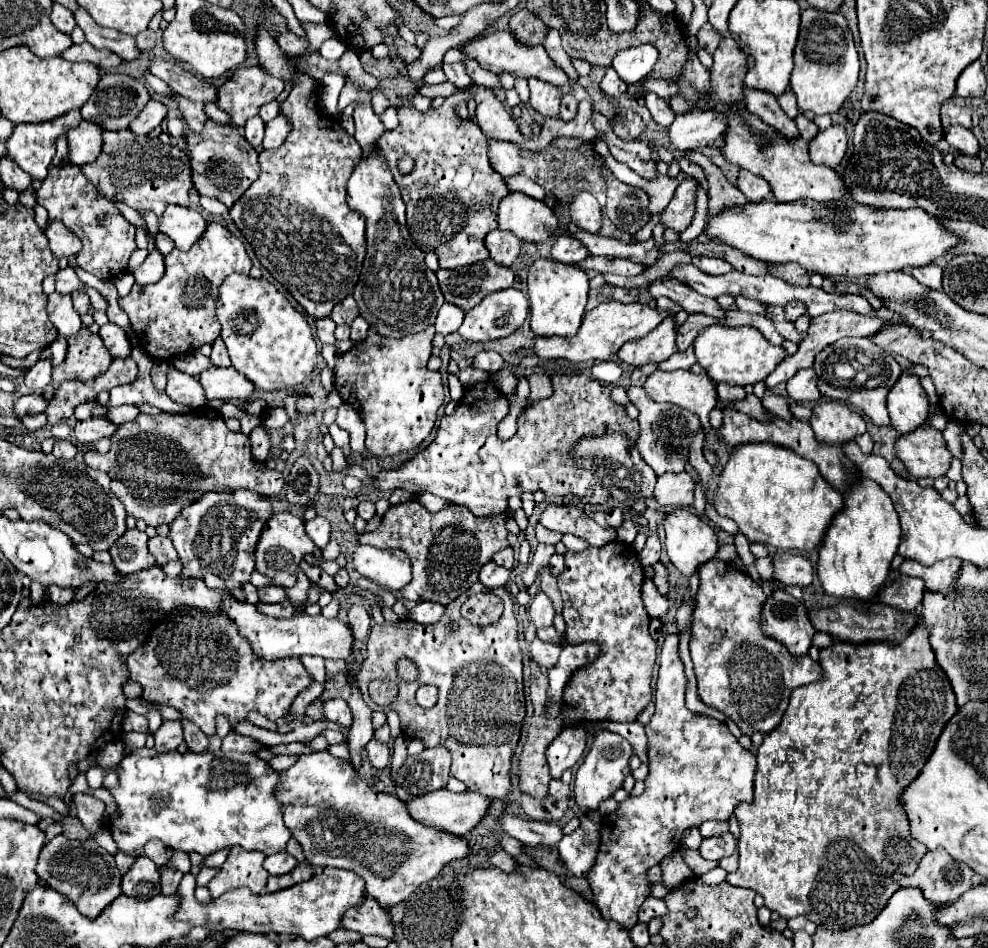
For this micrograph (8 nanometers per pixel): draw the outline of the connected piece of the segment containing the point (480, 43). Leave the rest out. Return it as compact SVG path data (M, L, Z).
M500 30L500 32L494 32L494 34L488 34L484 38L478 38L476 42L472 44L466 44L464 46L464 52L472 58L476 58L482 68L494 72L494 74L500 74L500 72L508 72L512 76L522 76L522 78L540 78L548 84L554 84L558 88L564 88L568 90L570 86L570 78L568 74L558 66L554 64L554 60L546 54L546 50L542 46L524 46L522 42L516 42L516 38L512 38L512 32L508 30Z

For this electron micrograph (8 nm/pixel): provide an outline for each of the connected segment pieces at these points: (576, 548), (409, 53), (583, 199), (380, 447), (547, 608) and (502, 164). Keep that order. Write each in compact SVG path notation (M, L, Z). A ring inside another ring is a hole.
M564 534L564 536L562 536L562 542L564 542L564 546L566 546L568 550L572 550L572 552L580 552L580 550L586 548L586 542L584 542L582 538L576 538L576 536L570 536L570 534Z
M396 38L396 50L400 52L400 56L402 56L408 64L412 64L412 62L416 62L416 58L420 58L420 50L418 50L416 46L404 42L402 38Z
M578 192L578 194L574 194L568 212L570 212L572 222L578 228L586 230L586 232L596 234L600 230L600 226L602 226L600 204L598 204L598 200L590 192Z
M434 326L400 340L382 338L370 328L368 338L338 356L336 390L362 412L366 424L366 448L372 456L392 456L416 448L434 428L436 412L444 402L440 372L430 372L426 362L432 350Z
M538 592L528 608L530 612L530 618L534 622L536 628L548 628L552 626L552 620L554 620L554 608L552 608L552 602L548 600L548 596L544 592Z
M488 140L488 156L492 162L492 168L496 172L500 172L502 176L512 176L512 174L520 174L520 154L518 154L518 146L512 142L498 142L498 140Z

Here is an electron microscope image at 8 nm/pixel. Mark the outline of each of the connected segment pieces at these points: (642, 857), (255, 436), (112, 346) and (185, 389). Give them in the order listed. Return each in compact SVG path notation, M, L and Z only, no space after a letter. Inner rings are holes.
M668 634L662 650L660 650L660 674L656 680L654 704L656 712L652 720L646 724L648 734L648 758L650 772L646 778L646 790L640 796L630 796L618 804L614 814L608 814L602 824L602 840L600 852L596 856L596 864L586 874L590 888L594 892L594 904L602 912L606 920L614 920L626 928L638 922L636 914L640 904L648 898L648 880L646 870L682 844L682 832L694 826L700 826L706 820L728 820L740 802L752 802L754 798L754 774L756 774L756 756L738 744L738 738L728 730L724 722L718 722L710 716L694 714L684 704L684 688L686 676L684 666L678 656L678 636Z
M256 426L252 432L250 432L250 444L252 444L252 454L264 462L268 458L268 452L270 452L270 436L266 434L266 430L262 426Z
M112 322L100 328L100 338L104 340L104 346L112 354L112 358L128 358L130 356L130 342L124 334L124 330Z
M172 364L168 366L168 386L166 394L178 402L178 404L188 404L192 408L204 406L208 400L204 398L204 388L200 388L198 378L174 368Z

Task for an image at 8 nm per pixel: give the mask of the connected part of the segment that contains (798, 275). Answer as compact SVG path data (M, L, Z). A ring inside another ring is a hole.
M780 264L780 266L772 266L774 268L774 276L788 280L790 284L798 284L798 286L808 286L808 272L802 266L796 264Z

